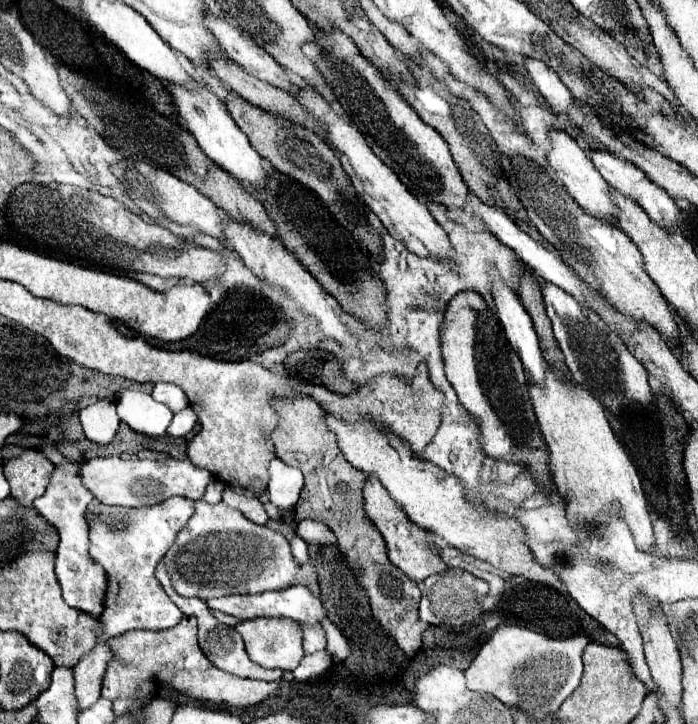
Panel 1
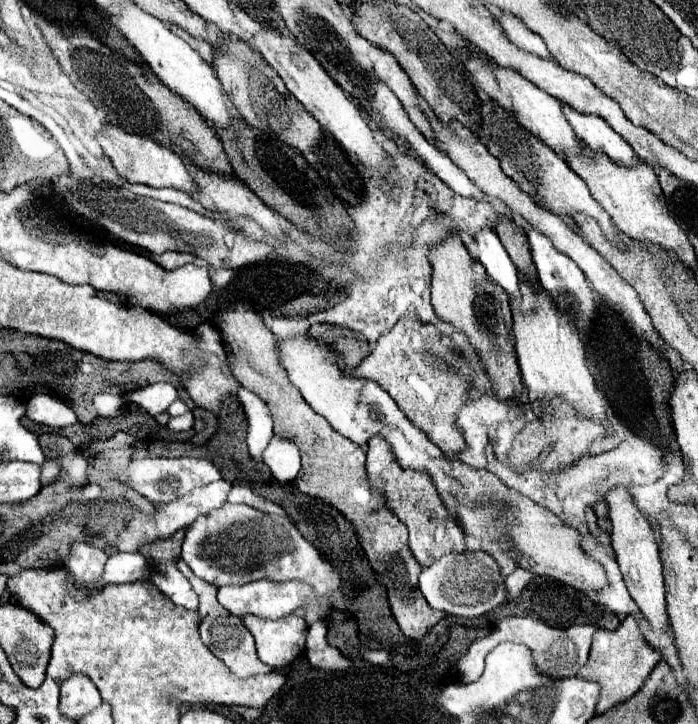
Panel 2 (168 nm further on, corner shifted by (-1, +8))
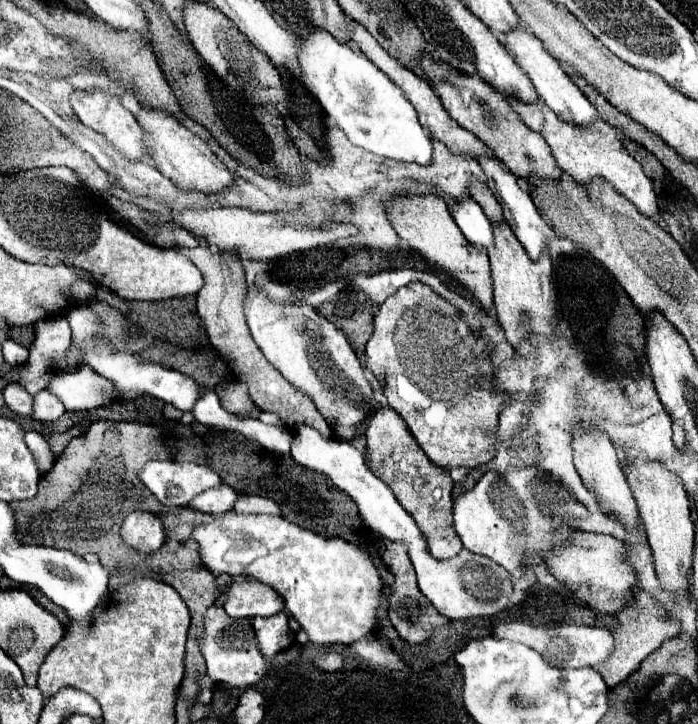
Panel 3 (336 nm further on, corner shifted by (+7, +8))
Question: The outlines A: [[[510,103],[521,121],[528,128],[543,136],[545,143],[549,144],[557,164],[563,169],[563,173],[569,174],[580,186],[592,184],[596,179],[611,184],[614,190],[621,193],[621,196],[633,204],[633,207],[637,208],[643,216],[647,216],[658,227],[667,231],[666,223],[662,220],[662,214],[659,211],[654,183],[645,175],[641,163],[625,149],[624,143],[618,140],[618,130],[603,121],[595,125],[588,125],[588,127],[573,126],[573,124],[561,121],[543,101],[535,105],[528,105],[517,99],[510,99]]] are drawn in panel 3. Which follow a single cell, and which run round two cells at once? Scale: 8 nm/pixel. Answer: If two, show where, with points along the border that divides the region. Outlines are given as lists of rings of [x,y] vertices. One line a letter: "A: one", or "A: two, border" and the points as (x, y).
A: one

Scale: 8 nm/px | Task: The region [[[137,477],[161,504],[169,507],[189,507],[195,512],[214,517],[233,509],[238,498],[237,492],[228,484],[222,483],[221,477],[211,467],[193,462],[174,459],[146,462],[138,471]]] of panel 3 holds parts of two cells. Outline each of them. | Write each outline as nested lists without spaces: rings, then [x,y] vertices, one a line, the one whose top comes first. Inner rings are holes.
[[[174,459],[146,462],[138,471],[137,477],[161,504],[169,507],[187,507],[194,496],[209,488],[220,487],[222,483],[221,477],[211,467]]]
[[[221,483],[220,487],[209,488],[194,496],[187,507],[195,510],[195,512],[216,517],[233,509],[237,498],[238,494],[233,488],[230,488],[228,484]]]

